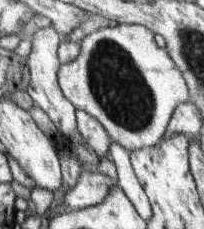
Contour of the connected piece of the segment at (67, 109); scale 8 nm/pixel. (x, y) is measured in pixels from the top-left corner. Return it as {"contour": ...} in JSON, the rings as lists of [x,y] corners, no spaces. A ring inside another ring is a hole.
{"contour":[[[52,26],[48,28],[42,28],[38,30],[38,32],[35,32],[32,36],[30,36],[30,39],[32,40],[32,52],[27,57],[28,59],[28,66],[30,71],[30,84],[26,87],[26,92],[32,97],[32,100],[34,101],[35,106],[40,107],[49,117],[50,120],[56,125],[56,128],[58,129],[59,134],[63,138],[69,138],[69,140],[73,140],[75,144],[86,144],[86,147],[88,146],[87,142],[84,140],[83,136],[81,135],[81,132],[77,129],[77,118],[75,117],[75,106],[71,103],[71,100],[68,100],[64,93],[62,92],[62,89],[60,88],[60,85],[58,84],[58,69],[61,65],[61,60],[59,59],[58,53],[58,47],[59,44],[62,41],[62,36],[59,34],[58,31],[56,31]]]}

